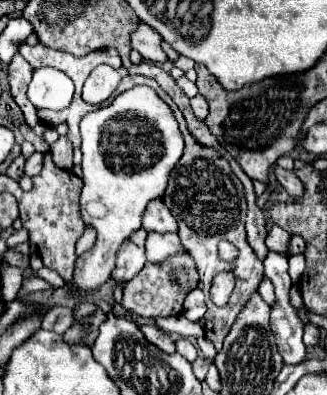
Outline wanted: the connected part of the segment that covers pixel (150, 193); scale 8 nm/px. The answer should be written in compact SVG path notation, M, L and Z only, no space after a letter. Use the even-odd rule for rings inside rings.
M137 85L117 95L111 105L87 113L81 121L81 137L81 219L97 231L97 241L77 259L73 285L81 291L93 291L109 281L123 241L141 229L147 203L165 193L169 173L183 155L183 137L169 105L147 85ZM109 121L123 121L127 133L111 133Z

